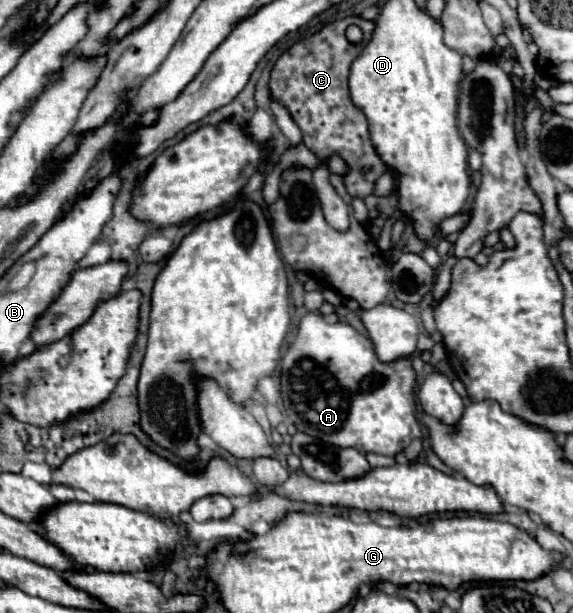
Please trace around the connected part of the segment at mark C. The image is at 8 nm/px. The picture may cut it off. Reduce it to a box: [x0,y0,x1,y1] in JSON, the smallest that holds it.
[270,16,386,198]

